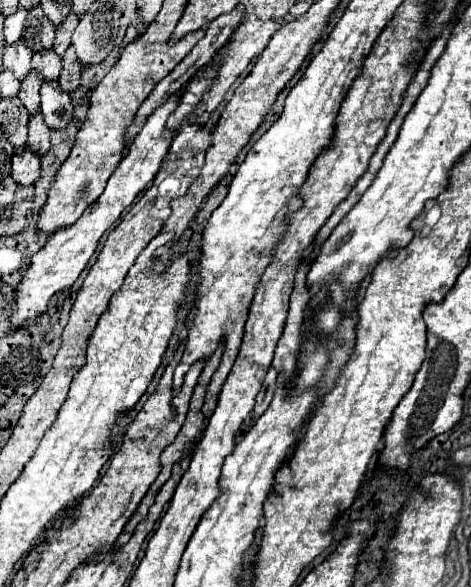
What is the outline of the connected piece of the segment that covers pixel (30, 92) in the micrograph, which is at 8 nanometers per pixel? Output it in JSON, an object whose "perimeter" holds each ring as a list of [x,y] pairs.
{"perimeter":[[[32,70],[24,80],[22,80],[22,86],[20,86],[20,92],[18,92],[18,98],[20,102],[26,106],[28,114],[36,114],[38,112],[38,106],[40,106],[40,84],[44,82],[42,74]]]}

